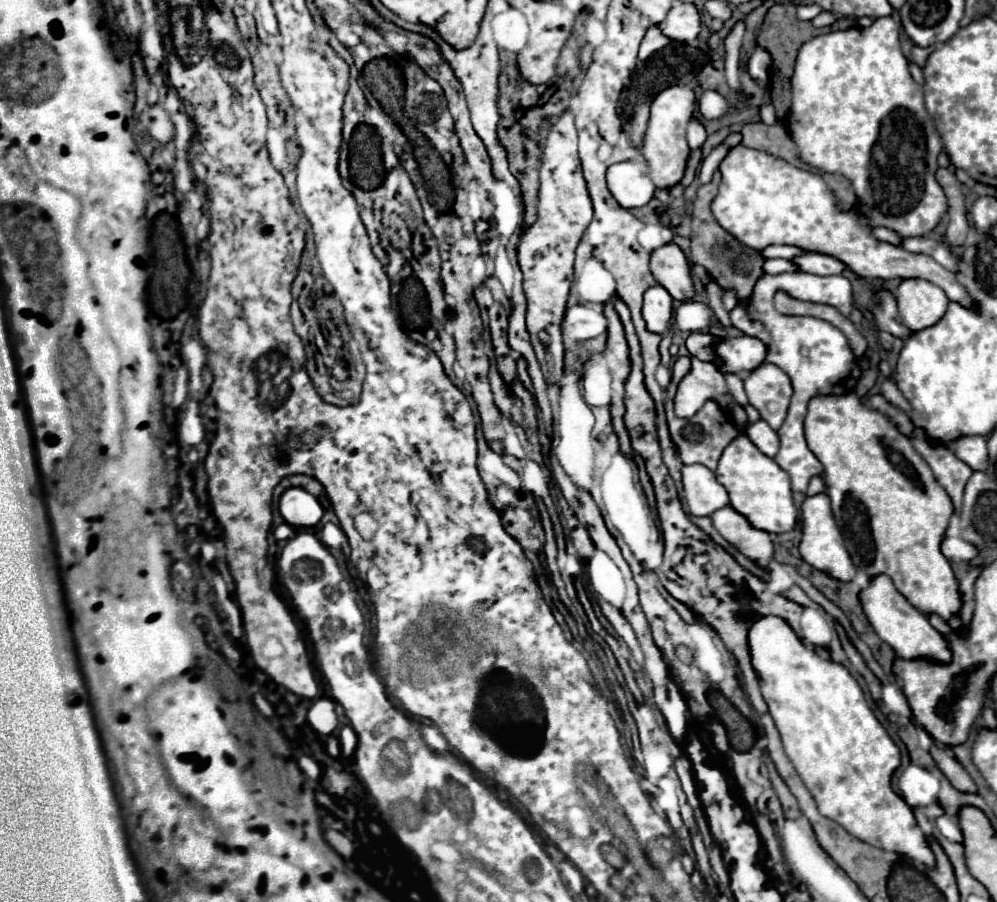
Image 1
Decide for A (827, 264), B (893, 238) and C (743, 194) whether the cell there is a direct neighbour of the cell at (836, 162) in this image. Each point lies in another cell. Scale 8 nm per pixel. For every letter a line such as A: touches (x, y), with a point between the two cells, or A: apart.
A: apart
B: touches (890, 229)
C: touches (864, 222)

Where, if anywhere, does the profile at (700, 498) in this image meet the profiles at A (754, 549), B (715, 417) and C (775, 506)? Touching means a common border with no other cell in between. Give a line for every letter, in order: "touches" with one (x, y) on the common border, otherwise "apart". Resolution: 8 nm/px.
A: touches (718, 509)
B: touches (700, 463)
C: touches (722, 485)

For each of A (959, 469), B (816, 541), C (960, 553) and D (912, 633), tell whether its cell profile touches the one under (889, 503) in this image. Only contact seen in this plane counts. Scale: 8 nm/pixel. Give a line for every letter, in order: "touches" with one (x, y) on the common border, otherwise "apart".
A: touches (933, 474)
B: touches (839, 530)
C: touches (942, 553)
D: touches (900, 592)

